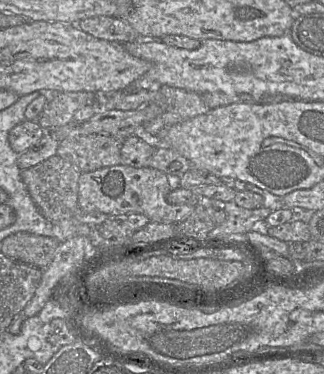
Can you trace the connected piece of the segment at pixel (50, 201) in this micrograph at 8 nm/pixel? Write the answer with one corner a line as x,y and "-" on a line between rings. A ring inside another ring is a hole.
53,155
45,161
21,170
21,177
40,213
51,222
74,217
78,208
78,180
81,171
70,161

